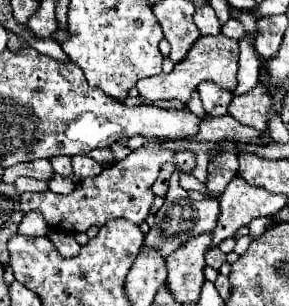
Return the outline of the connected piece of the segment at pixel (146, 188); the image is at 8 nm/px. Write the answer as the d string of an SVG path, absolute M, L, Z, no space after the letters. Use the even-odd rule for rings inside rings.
M146 143L140 149L134 149L126 159L116 161L110 169L104 169L100 175L82 179L70 195L56 195L52 191L22 193L20 205L24 213L32 209L42 211L50 227L66 233L84 233L88 227L92 225L102 227L106 221L114 217L126 217L128 221L138 225L148 217L148 211L154 201L152 185L158 179L162 165L168 161L178 165L178 169L184 173L192 173L196 167L196 155L192 151L166 151L160 143ZM110 197L118 197L118 199L110 199Z

